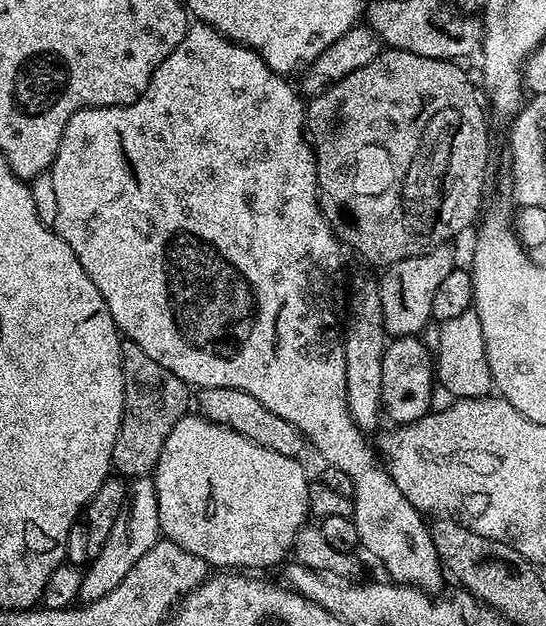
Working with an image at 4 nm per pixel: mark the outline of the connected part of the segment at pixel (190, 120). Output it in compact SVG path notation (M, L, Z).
M203 22L189 23L188 33L182 38L182 42L178 42L178 46L174 46L171 54L156 67L152 75L152 81L148 83L144 93L134 103L126 104L119 108L83 108L78 110L78 114L74 114L70 118L70 122L66 122L66 130L62 134L62 142L58 146L58 154L54 158L50 169L54 182L55 201L58 202L54 230L62 238L62 242L66 242L66 246L70 246L70 250L74 250L74 258L78 258L78 262L82 262L82 270L86 270L90 282L94 282L94 286L98 286L98 294L102 294L102 298L114 318L116 328L125 341L142 346L142 350L146 350L146 354L150 354L150 358L154 358L154 362L158 362L158 366L166 366L166 370L170 370L170 374L178 374L178 378L182 378L184 383L189 386L197 384L197 389L200 390L205 388L242 390L246 394L254 394L254 398L258 398L258 402L262 402L262 406L266 406L266 410L278 414L278 418L286 418L286 422L290 422L290 426L294 426L299 430L311 447L313 444L320 451L320 456L325 460L323 462L325 465L343 470L350 477L350 482L354 482L354 491L351 494L352 520L358 526L360 548L363 551L368 551L392 575L389 577L395 583L408 584L412 588L421 588L426 593L436 594L439 593L439 588L444 584L444 576L446 580L446 569L441 564L440 555L434 546L434 538L432 537L429 521L408 501L406 494L402 494L402 490L398 490L398 486L394 486L387 467L381 463L373 449L373 453L368 449L369 437L361 432L360 427L352 421L350 406L348 405L348 391L346 390L346 354L344 353L342 328L341 325L336 325L336 308L332 305L332 279L335 278L336 271L340 268L340 244L336 241L336 236L332 233L332 228L328 225L327 218L324 217L325 209L322 207L322 197L316 183L316 154L312 151L311 143L306 139L305 101L303 99L300 101L299 94L284 80L287 79L281 73L270 70L270 66L266 66L266 62L253 48L248 48L244 44L236 44L233 40L221 34L217 28L212 28Z

